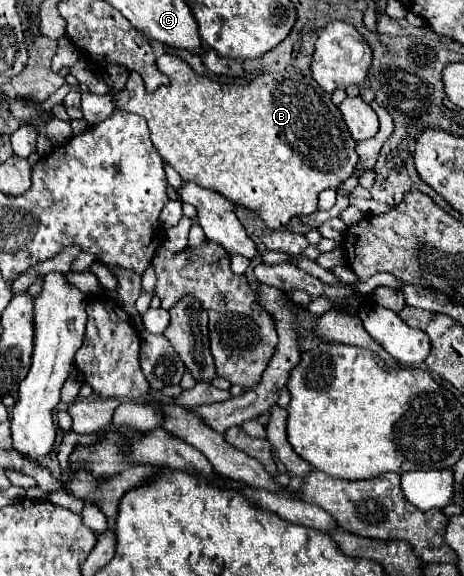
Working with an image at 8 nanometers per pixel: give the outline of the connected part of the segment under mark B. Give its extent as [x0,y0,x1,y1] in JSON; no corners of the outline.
[53,36,359,230]

